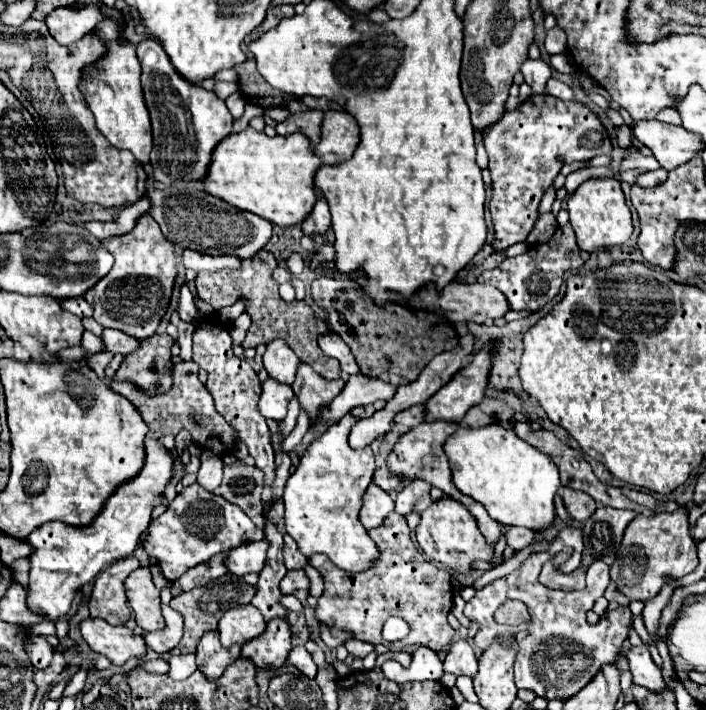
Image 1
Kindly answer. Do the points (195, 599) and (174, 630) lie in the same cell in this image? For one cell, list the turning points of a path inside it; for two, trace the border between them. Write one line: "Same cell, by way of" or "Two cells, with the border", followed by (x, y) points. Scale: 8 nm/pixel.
Two cells, with the border (170, 605), (184, 617), (183, 636), (177, 648), (172, 651)

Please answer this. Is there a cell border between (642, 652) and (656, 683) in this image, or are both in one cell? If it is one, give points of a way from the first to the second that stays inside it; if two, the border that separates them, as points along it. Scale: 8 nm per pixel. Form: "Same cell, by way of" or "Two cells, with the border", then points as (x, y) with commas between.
Same cell, by way of (645, 667)

